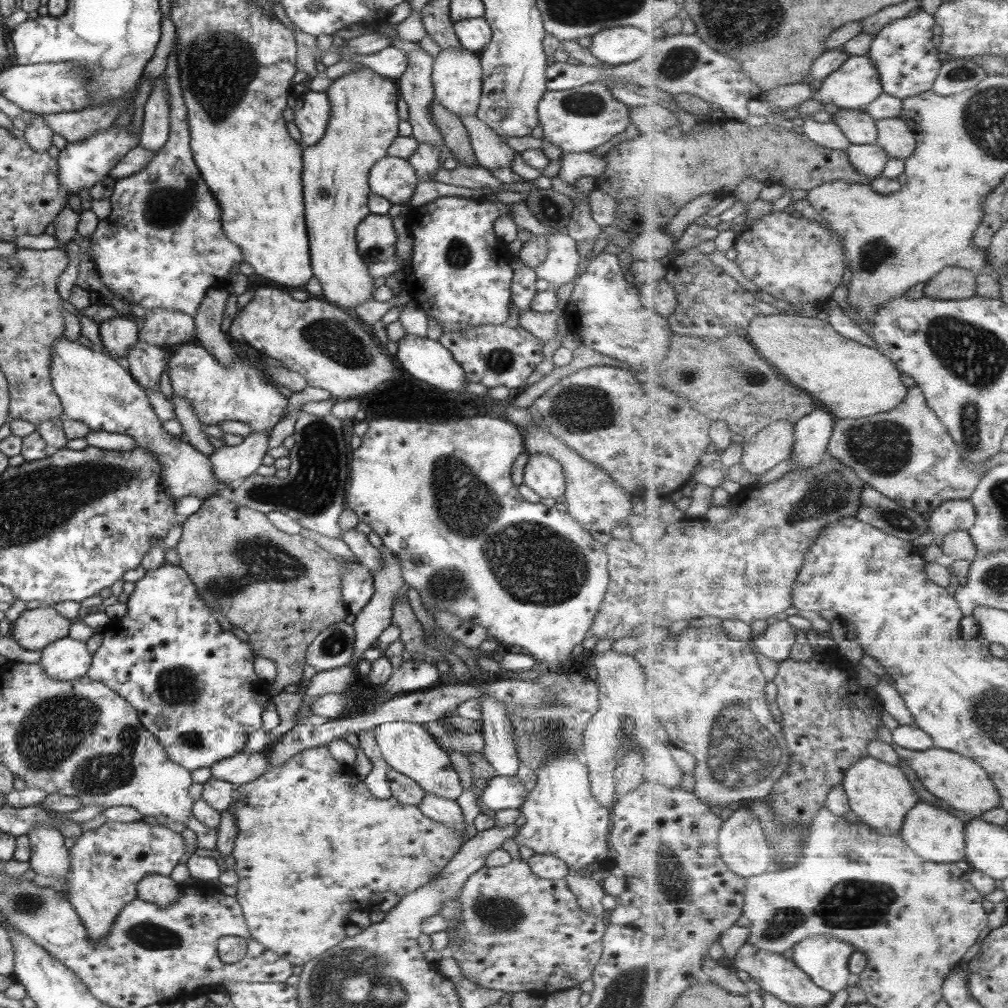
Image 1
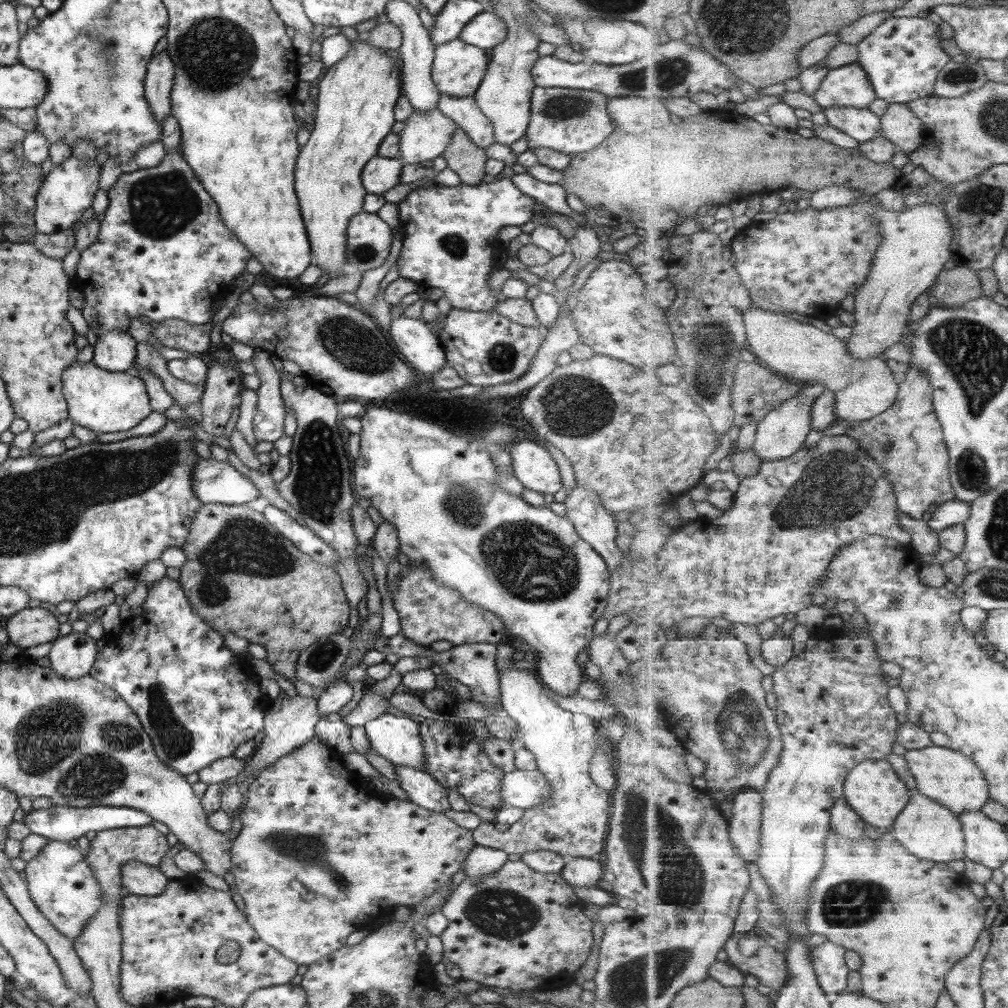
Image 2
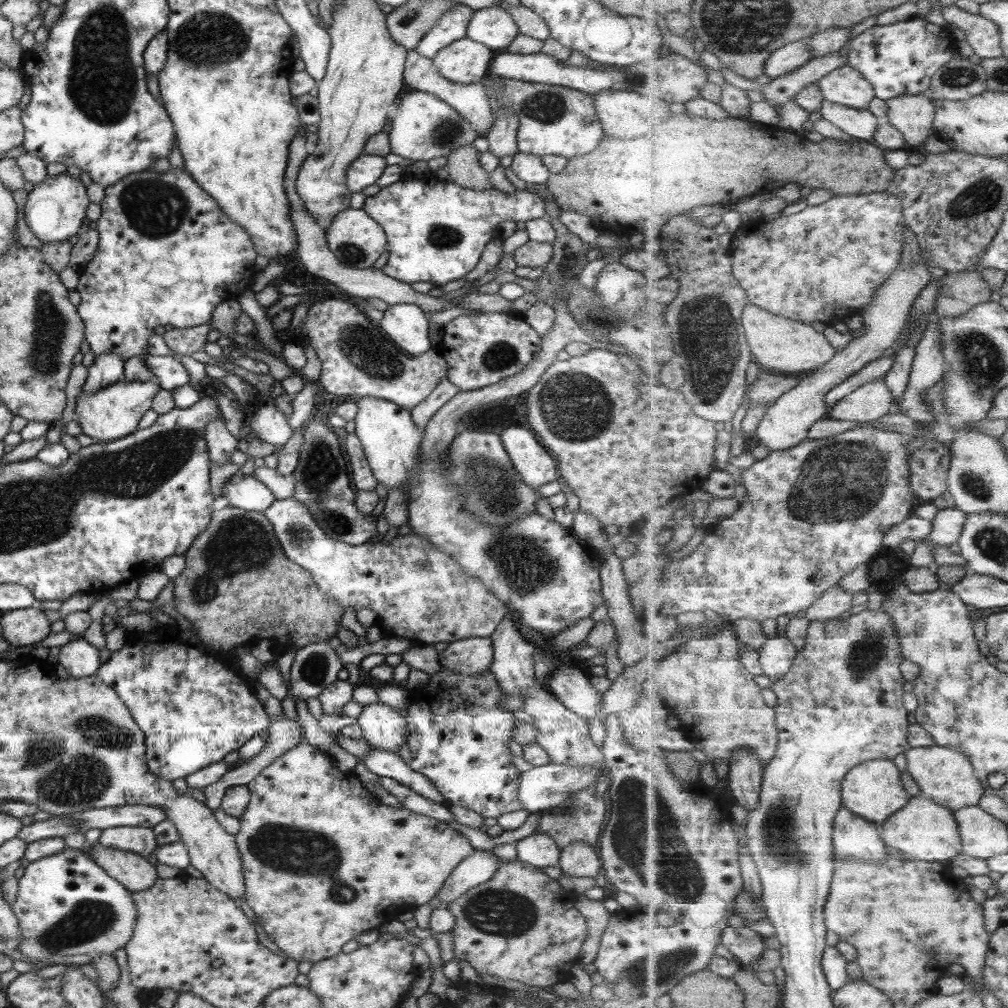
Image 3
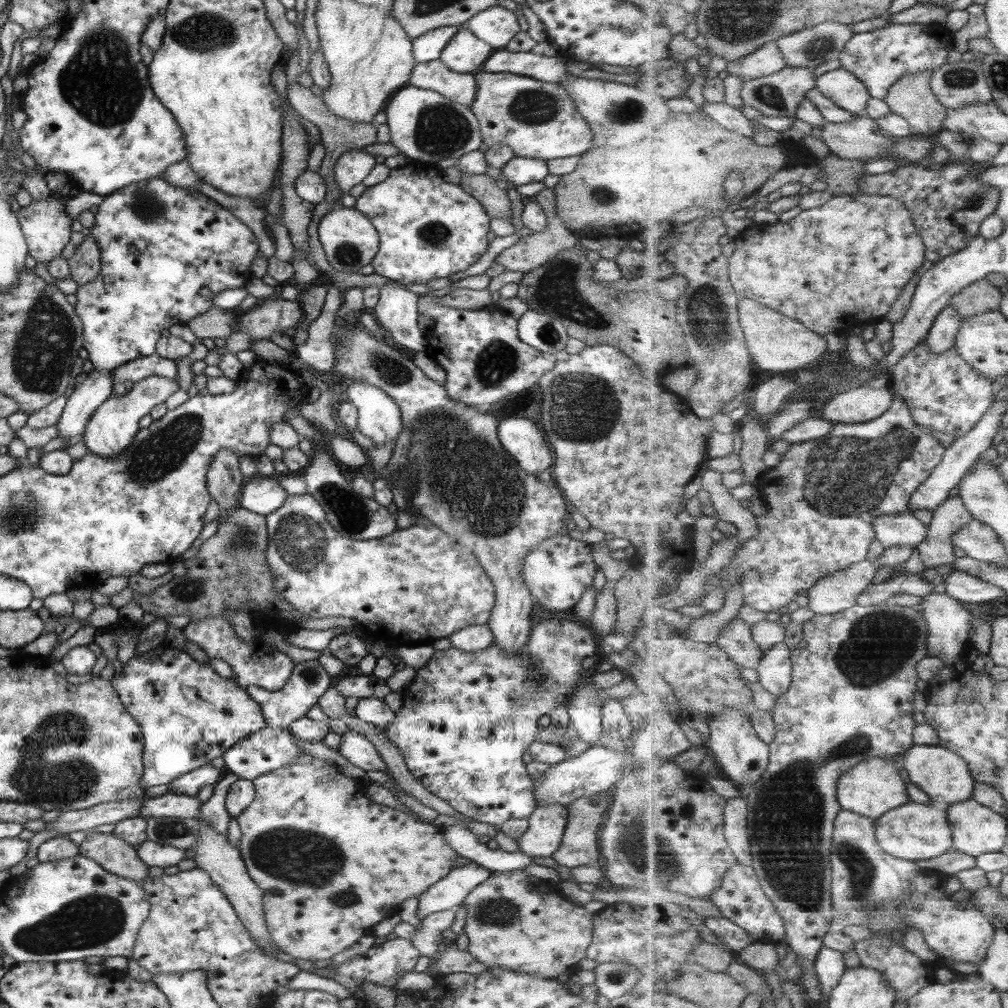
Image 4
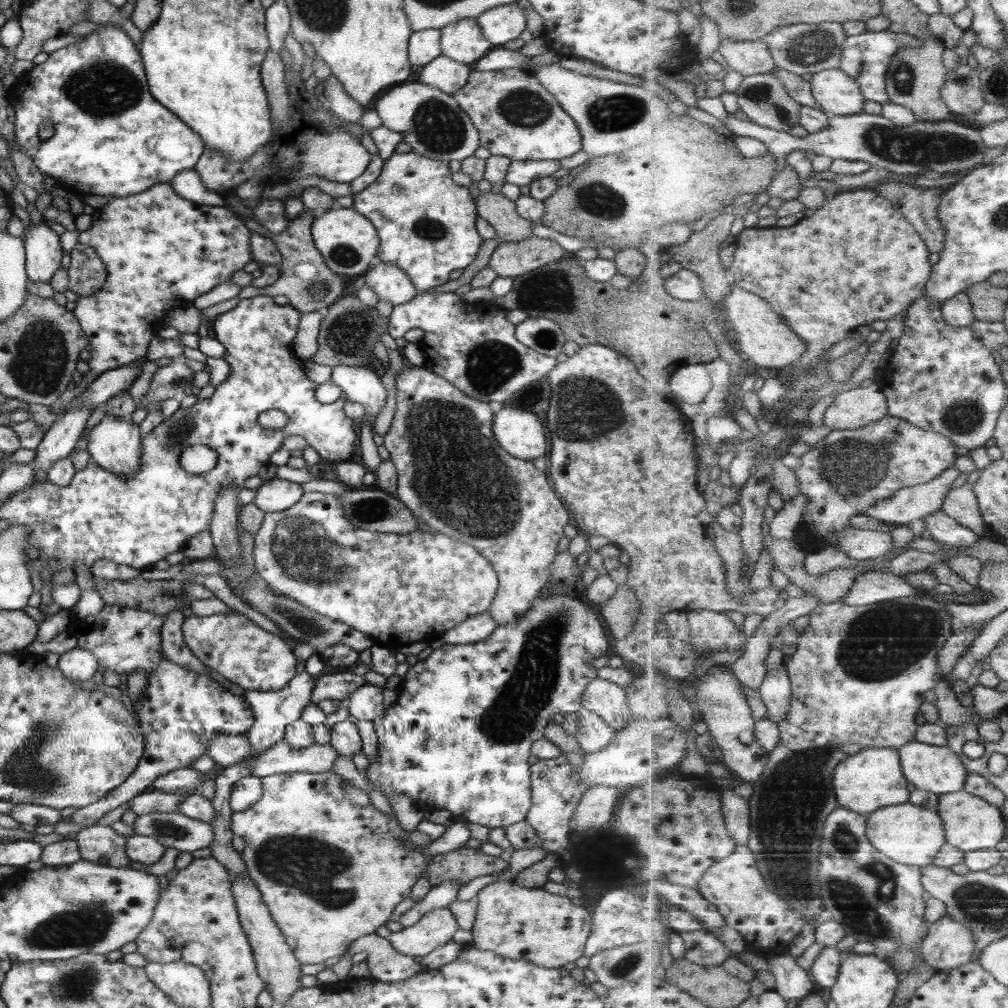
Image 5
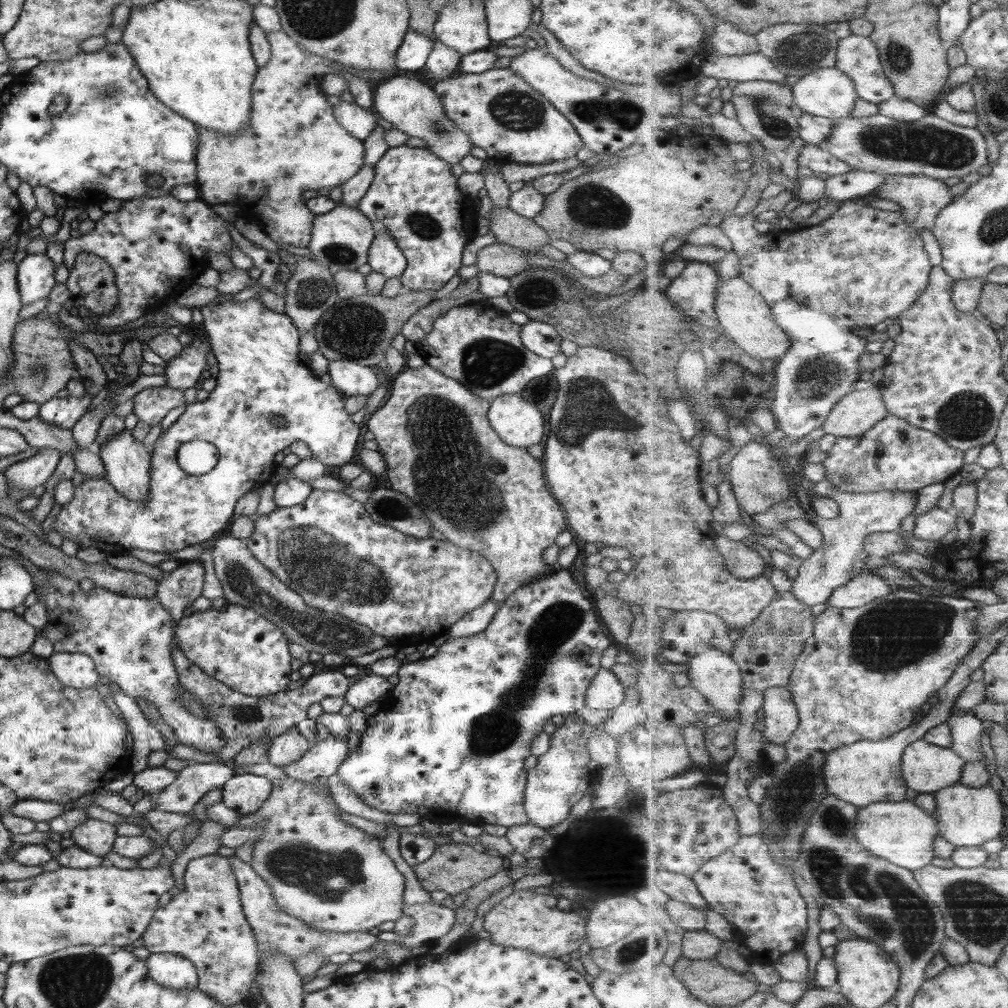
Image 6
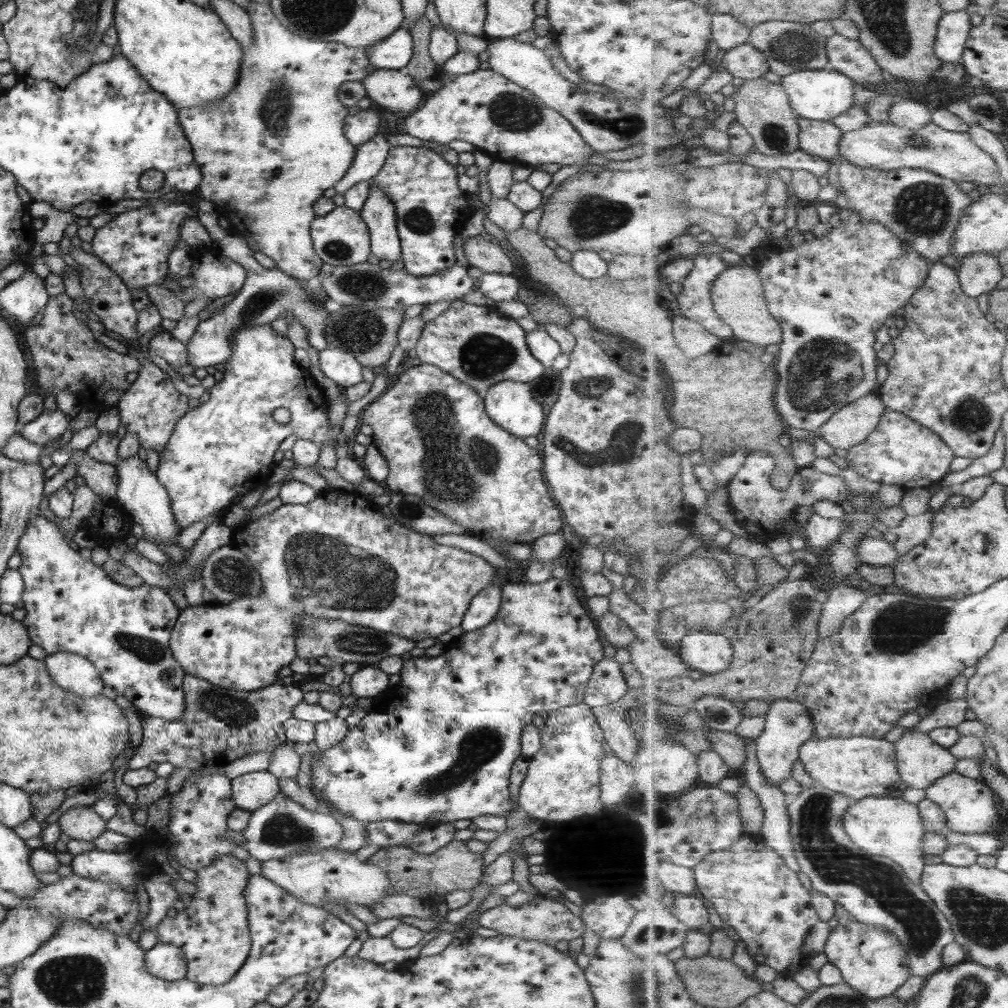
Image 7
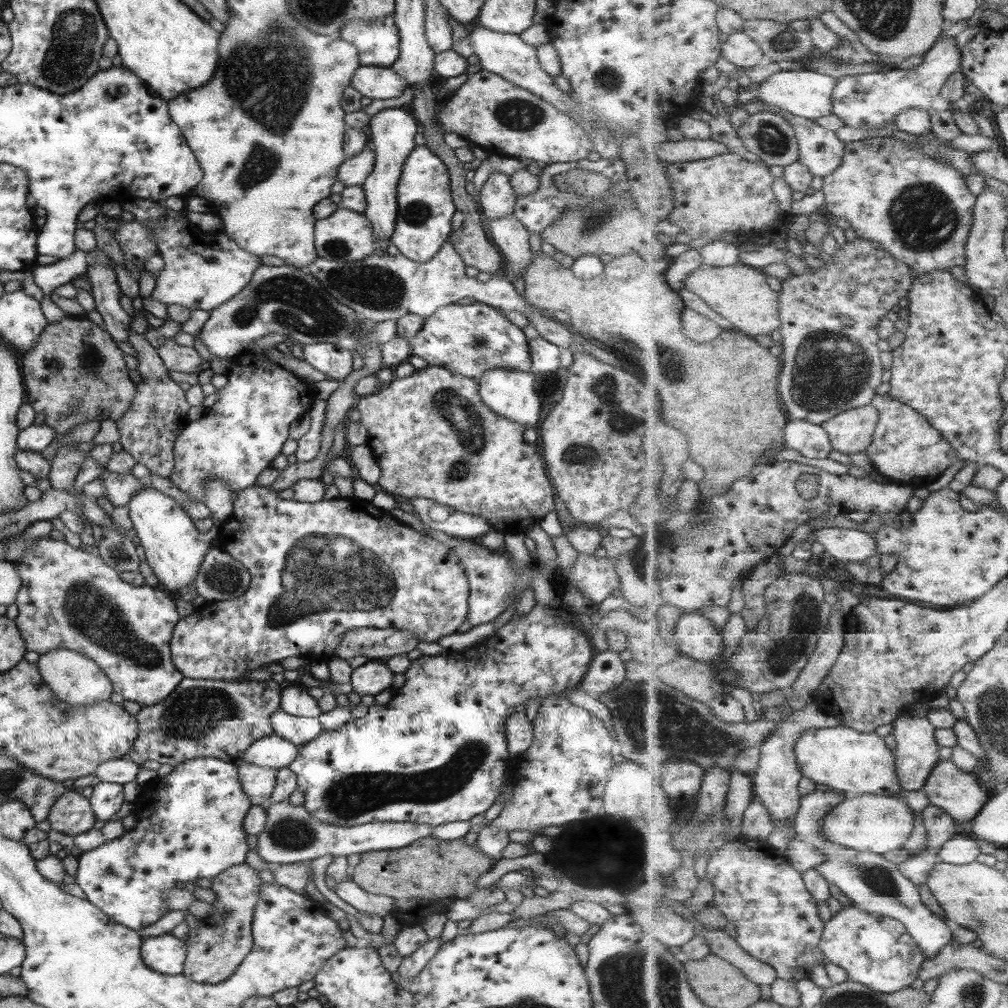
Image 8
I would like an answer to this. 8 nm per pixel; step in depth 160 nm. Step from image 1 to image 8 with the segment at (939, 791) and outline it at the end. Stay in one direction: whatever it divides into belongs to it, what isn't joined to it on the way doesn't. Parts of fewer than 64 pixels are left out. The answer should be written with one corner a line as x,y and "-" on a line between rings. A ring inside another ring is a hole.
909,711
898,714
893,722
893,736
896,745
896,769
897,774
904,790
921,790
929,775
935,770
937,763
940,763
942,747
936,739
938,728
928,719
910,715

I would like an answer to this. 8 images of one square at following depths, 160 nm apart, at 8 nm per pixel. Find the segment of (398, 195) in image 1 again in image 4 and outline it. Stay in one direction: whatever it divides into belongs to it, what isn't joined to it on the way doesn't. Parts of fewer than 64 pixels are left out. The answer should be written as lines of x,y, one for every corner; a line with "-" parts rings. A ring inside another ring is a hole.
345,151
338,156
332,166
334,180
340,190
339,198
334,203
335,208
341,206
342,196
352,186
362,182
375,163
373,155
365,151

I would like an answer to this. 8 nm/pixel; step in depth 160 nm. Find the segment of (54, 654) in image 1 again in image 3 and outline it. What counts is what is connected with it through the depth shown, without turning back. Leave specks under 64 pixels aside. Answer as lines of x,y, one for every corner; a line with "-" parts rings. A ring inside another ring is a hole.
82,637
57,648
58,663
72,678
95,674
100,662
98,651

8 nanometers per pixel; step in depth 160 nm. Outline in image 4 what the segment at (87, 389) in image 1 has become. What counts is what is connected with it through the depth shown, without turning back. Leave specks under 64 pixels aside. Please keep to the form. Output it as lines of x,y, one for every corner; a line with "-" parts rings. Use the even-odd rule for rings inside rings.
148,376
133,383
131,391
123,397
114,397
112,393
109,399
97,406
89,423
85,425
81,440
85,444
86,451
101,458
113,458
123,453
140,430
138,421
148,415
153,406
164,404
167,397
177,390
179,385
171,379
-
257,476
242,486
238,507
265,516
277,510
287,497
288,494
278,483

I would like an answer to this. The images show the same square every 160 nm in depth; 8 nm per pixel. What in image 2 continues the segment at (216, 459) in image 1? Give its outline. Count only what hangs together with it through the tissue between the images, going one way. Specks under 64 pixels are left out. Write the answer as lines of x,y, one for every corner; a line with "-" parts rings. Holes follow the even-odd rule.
254,348
250,357
254,374
260,383
256,389
257,403
253,420
255,441
275,444
283,436
283,421
286,410
280,397
280,380
276,368
269,362
270,354

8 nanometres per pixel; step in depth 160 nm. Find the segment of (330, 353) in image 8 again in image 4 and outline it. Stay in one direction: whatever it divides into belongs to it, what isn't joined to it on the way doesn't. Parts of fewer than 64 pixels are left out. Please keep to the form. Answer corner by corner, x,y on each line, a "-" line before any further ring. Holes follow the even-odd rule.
351,380
345,388
345,396
357,410
356,431
371,439
373,450
381,448
384,442
395,441
403,429
401,416
399,408
383,390

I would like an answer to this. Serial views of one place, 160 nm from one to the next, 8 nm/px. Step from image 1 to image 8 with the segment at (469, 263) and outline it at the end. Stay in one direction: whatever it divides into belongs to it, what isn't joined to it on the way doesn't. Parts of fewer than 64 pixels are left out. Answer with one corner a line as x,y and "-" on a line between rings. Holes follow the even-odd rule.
416,146
403,163
396,188
397,217
388,242
415,262
429,260
450,236
451,223
458,218
444,162
427,147

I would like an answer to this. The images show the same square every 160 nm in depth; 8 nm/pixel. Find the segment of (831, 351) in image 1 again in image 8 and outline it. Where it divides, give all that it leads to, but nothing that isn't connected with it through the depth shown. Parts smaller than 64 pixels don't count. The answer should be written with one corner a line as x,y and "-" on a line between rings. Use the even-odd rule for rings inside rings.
743,262
726,267
703,264
684,282
684,288
696,293
710,308
727,319
733,328
752,336
761,336
780,330
780,296
771,290
765,274
760,269
-
871,404
843,412
825,422
822,428
829,434
834,450
850,455
871,447
879,420
880,413

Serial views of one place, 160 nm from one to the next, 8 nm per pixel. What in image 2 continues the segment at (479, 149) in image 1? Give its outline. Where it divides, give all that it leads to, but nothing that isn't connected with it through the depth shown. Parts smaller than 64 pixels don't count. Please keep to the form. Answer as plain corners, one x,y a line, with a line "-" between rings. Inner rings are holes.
438,93
436,107
451,118
479,148
484,150
494,141
492,124
472,96
452,97

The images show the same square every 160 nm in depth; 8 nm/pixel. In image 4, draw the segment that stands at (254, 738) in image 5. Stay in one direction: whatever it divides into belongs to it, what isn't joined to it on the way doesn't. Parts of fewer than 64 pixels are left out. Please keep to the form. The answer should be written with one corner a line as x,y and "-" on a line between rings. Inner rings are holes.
311,659
294,664
286,685
279,690
267,691
254,685
244,686
244,690
260,706
266,726
287,729
294,720
305,716
313,704
317,705
319,696
331,685
331,676
323,671
317,659

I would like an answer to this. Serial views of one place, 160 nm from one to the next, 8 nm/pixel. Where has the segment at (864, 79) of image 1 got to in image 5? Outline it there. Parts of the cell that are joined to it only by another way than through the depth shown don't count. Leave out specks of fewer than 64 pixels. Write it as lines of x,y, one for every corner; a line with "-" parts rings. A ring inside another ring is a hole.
823,70
810,80
815,100
831,115
849,116
864,112
865,97
860,84
843,70

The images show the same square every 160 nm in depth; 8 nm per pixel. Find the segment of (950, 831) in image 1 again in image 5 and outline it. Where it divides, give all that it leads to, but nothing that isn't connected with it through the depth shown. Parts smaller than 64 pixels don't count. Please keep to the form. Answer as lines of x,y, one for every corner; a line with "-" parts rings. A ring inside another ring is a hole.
911,802
883,807
868,814
867,826
871,844
901,864
919,867
933,864
937,853
947,843
944,820
940,813

